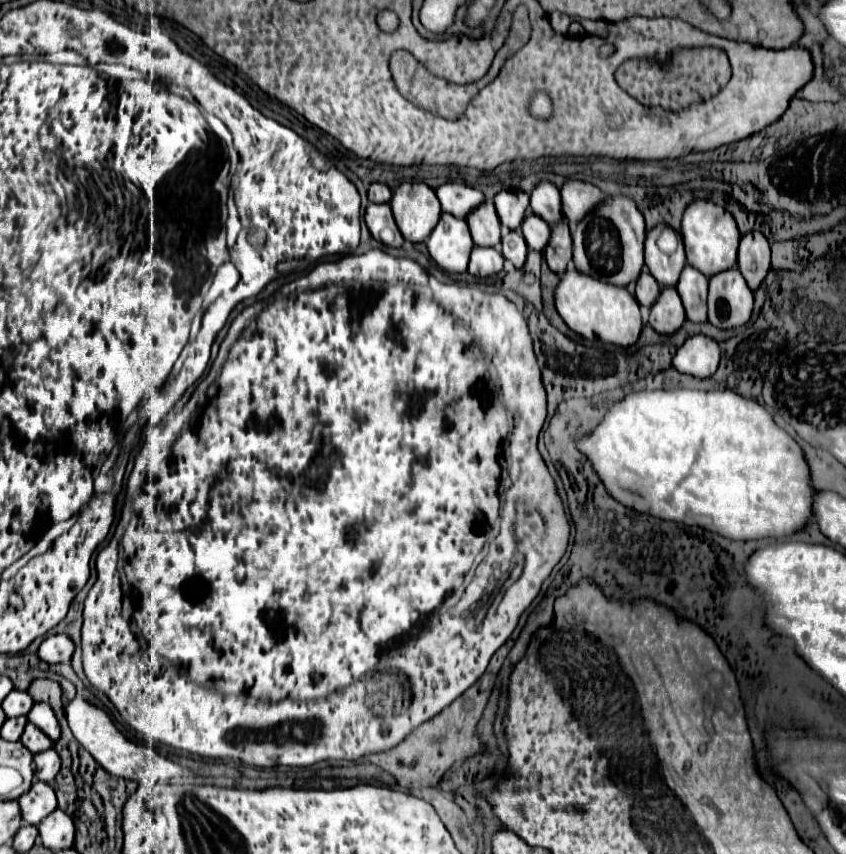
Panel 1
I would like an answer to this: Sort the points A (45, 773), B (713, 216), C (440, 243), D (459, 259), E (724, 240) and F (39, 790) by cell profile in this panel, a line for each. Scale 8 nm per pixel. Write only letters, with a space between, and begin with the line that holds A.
A
B E
C D
F

